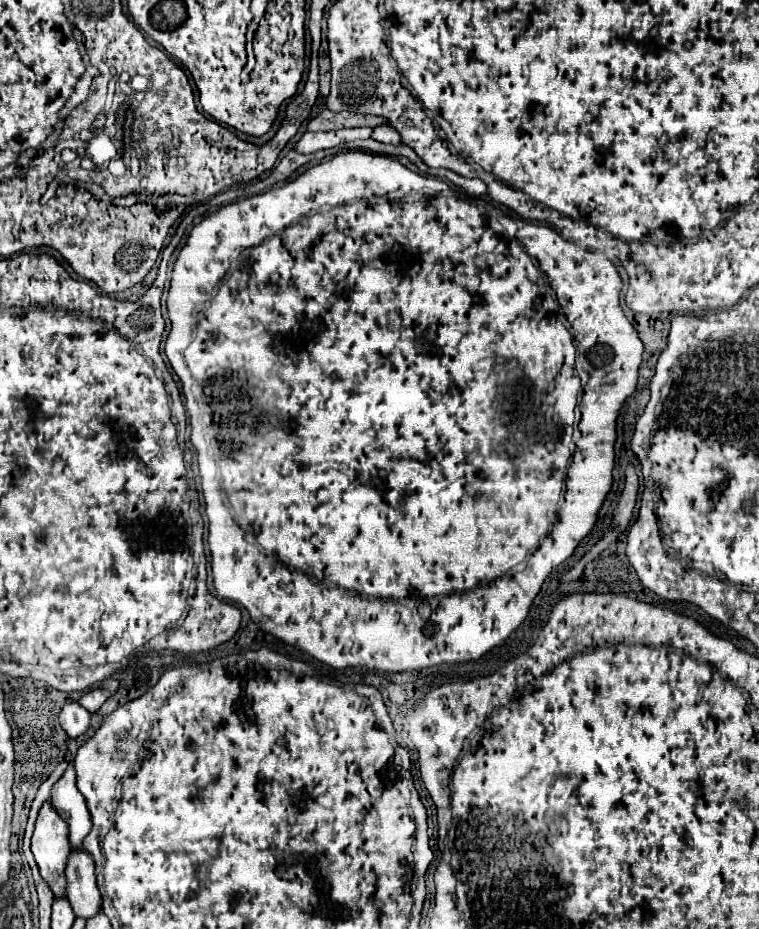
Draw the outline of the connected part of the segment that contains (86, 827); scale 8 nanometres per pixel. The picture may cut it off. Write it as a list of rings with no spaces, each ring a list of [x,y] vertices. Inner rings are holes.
[[[69,762],[63,776],[55,782],[51,790],[51,802],[55,810],[63,814],[63,820],[69,824],[69,840],[73,848],[79,848],[83,838],[91,830],[91,818],[83,794],[75,786],[75,768]]]

